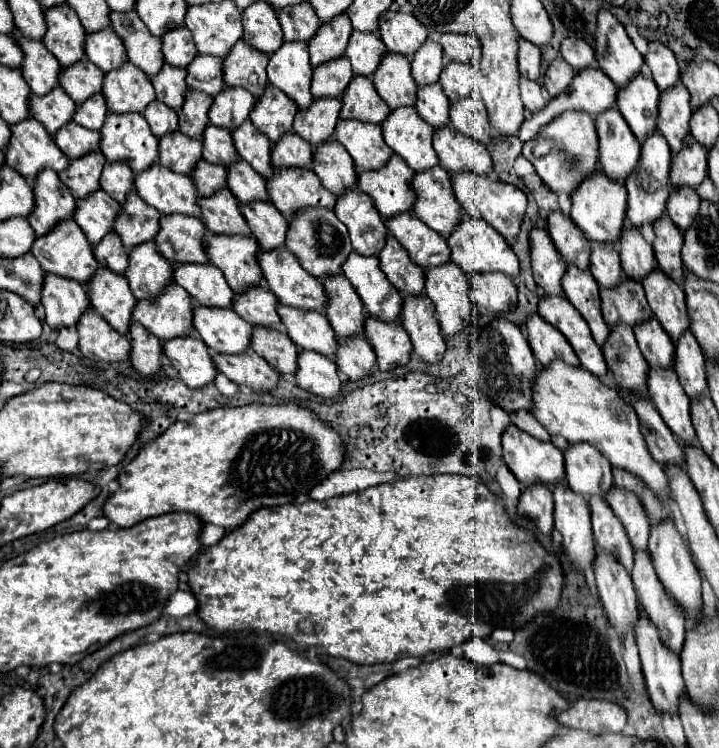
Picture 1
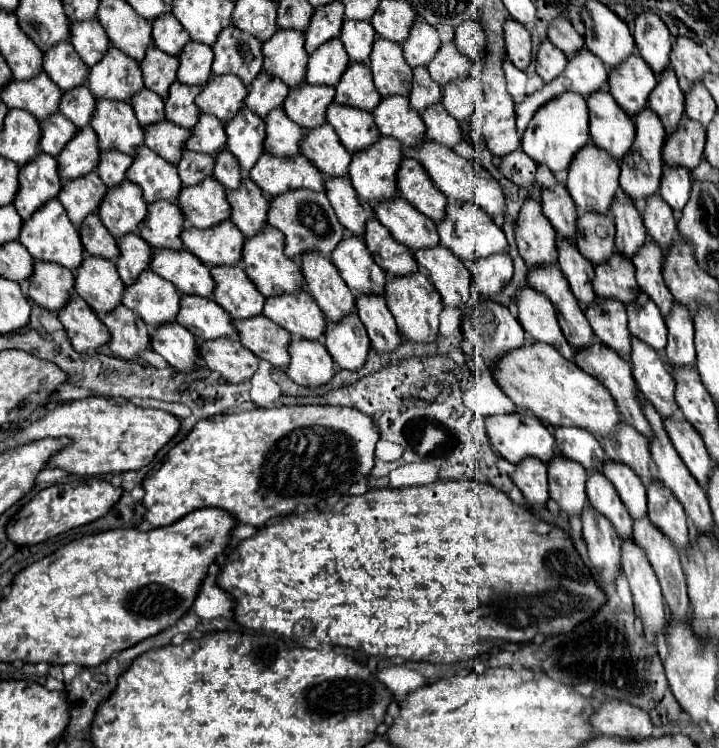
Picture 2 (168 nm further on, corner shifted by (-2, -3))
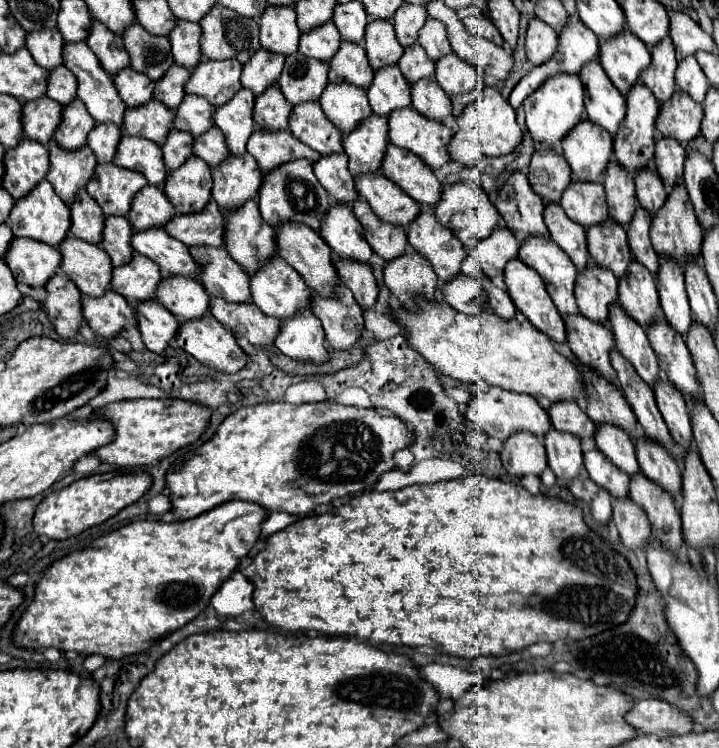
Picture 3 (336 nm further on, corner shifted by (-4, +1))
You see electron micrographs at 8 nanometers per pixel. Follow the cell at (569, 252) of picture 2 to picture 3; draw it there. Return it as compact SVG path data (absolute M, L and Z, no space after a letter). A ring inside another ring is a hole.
M546 204L544 220L552 240L568 254L576 270L584 270L590 262L588 246L586 246L586 230L580 224L572 222L560 206L552 206L552 204Z

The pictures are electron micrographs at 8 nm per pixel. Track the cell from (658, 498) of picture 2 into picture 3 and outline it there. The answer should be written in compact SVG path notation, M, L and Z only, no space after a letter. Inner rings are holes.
M640 438L636 444L636 456L642 474L656 482L662 490L666 490L672 498L678 498L682 492L682 474L678 464L670 458L668 452L662 450L656 442L648 438Z

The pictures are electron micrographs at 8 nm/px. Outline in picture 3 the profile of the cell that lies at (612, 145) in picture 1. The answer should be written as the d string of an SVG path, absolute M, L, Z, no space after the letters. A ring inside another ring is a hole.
M598 62L584 66L580 80L586 88L588 120L596 126L606 128L614 136L626 114L626 98L612 86L610 78Z

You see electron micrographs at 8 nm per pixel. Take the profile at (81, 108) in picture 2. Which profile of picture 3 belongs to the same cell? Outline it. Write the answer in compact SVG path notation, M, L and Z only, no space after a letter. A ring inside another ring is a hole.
M60 66L58 70L52 70L48 80L48 98L60 102L62 106L68 106L76 100L76 76L68 68Z

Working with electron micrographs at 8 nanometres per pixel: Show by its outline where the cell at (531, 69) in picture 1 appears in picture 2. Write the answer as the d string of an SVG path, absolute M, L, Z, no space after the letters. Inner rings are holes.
M506 18L506 22L504 22L504 42L506 42L506 56L510 58L510 62L516 68L526 70L526 66L532 60L530 32L520 22L516 22L514 18Z

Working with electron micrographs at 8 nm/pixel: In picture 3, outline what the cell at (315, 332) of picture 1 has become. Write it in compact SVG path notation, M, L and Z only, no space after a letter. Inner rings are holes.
M280 256L268 260L264 264L264 268L260 268L254 276L250 276L250 284L252 284L250 286L252 300L266 316L274 316L278 320L288 320L288 318L296 316L300 310L310 308L312 290L306 286L306 282L300 278L300 274L296 274L296 270L292 266L288 266Z

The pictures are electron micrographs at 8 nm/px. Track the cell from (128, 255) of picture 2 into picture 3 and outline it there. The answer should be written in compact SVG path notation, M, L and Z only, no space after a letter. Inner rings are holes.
M106 218L104 240L100 246L110 254L114 266L124 266L128 264L128 258L132 258L132 234L134 228L128 218Z

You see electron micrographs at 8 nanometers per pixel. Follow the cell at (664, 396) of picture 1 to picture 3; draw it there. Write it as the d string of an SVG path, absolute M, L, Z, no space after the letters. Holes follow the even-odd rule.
M614 304L610 310L610 324L616 338L616 350L622 352L622 356L636 368L638 376L648 386L654 386L654 382L660 380L660 370L646 330L628 314L624 314L622 306L618 304Z

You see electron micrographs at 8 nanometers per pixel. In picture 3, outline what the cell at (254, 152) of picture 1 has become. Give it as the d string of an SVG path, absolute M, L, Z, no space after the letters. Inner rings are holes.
M240 90L228 104L214 112L214 122L222 130L228 148L234 156L246 154L246 142L256 130L254 120L254 94L250 90Z

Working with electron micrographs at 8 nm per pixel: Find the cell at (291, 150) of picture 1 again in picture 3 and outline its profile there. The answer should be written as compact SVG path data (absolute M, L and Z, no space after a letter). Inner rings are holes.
M270 86L262 96L256 98L254 120L262 130L268 132L288 130L290 114L292 114L292 104L286 102L284 94L280 94L276 86Z

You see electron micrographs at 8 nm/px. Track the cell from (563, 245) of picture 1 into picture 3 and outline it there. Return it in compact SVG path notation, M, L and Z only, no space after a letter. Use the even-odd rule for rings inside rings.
M536 150L530 162L528 180L532 190L546 202L558 204L562 192L568 188L570 166L564 156L556 150Z

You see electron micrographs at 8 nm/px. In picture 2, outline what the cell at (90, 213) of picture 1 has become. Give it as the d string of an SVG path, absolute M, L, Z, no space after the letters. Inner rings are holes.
M92 170L82 178L62 182L58 200L66 208L70 222L78 228L88 214L98 212L98 204L106 194L106 190L108 190L106 184L98 178L96 170Z

